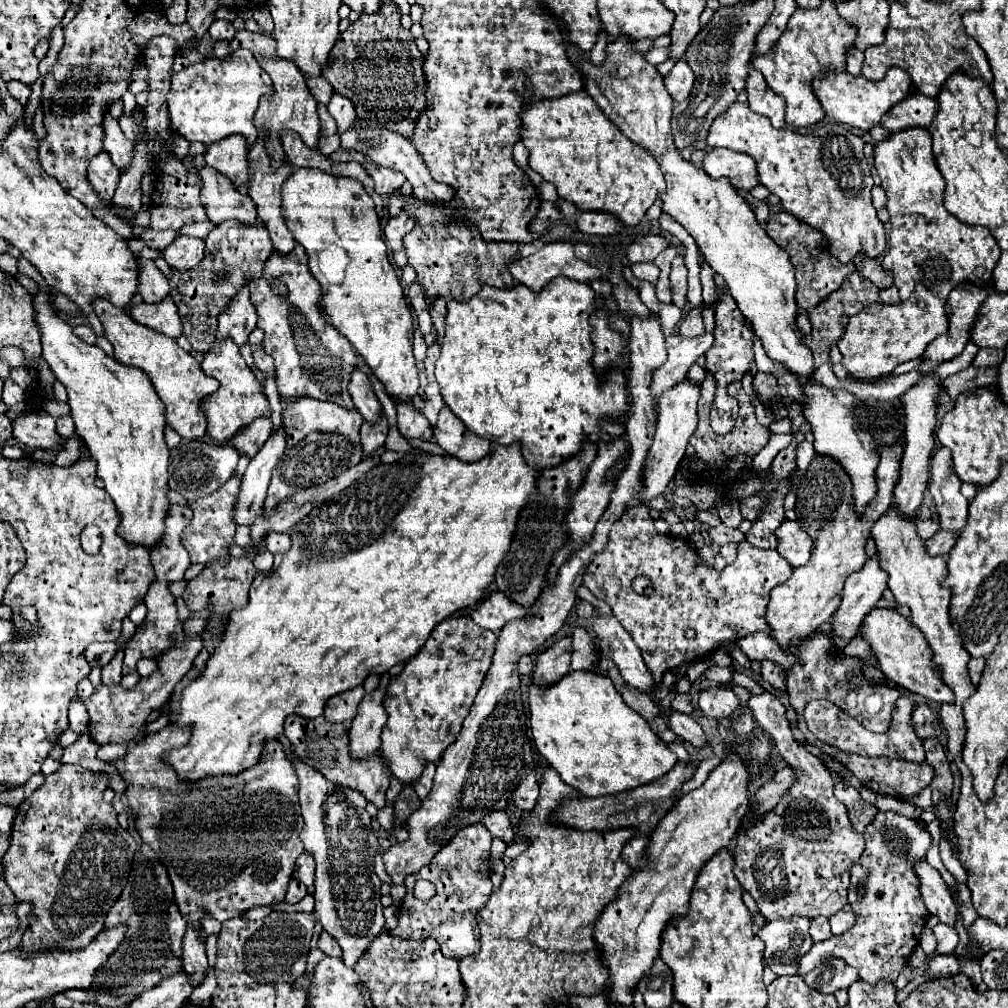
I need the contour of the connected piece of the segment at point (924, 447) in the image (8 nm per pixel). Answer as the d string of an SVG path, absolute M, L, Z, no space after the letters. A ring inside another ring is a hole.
M924 376L914 388L910 388L902 396L902 406L904 406L904 424L906 424L906 446L904 446L904 456L902 456L902 468L900 468L900 480L894 488L894 502L892 508L900 512L904 518L914 518L918 512L918 506L922 504L924 490L928 486L928 460L934 448L934 438L932 432L936 428L936 390L938 390L940 380L932 376Z

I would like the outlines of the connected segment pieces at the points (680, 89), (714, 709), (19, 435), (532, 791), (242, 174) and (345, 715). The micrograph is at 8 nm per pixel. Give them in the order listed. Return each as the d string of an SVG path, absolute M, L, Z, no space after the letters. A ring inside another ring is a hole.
M678 60L672 72L664 78L664 84L676 104L684 102L684 98L690 96L690 90L694 84L694 72L690 70L690 66L684 60Z
M720 686L720 688L704 688L698 692L698 708L708 718L728 718L738 708L738 696L732 692L732 686Z
M38 410L34 414L22 414L14 422L14 438L20 444L26 444L30 448L40 450L52 450L54 454L60 454L64 450L64 438L54 428L54 418Z
M530 774L512 792L512 806L518 810L532 810L536 800L538 800L538 778L536 774Z
M230 134L228 138L206 146L204 160L208 166L228 176L234 182L234 186L242 186L252 178L248 162L248 142L244 142L240 134Z
M362 686L332 696L332 698L326 702L324 718L326 718L328 722L344 722L344 720L348 720L348 718L354 718L354 716L356 716L356 706L360 704L362 698L364 698L364 688L362 688Z

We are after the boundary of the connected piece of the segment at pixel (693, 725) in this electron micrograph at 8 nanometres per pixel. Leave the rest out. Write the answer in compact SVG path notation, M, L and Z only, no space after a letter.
M670 708L670 712L668 712L668 726L670 726L672 732L676 732L680 738L690 742L692 746L700 748L700 746L706 744L706 734L702 732L700 724L692 716L688 716L684 712L678 712L678 710Z

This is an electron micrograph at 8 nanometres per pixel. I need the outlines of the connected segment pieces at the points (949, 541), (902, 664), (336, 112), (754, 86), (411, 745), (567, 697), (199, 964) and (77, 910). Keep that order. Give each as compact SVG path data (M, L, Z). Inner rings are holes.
M940 530L936 532L930 540L924 540L924 548L930 556L946 556L950 552L950 548L954 546L956 542L956 534L954 532L946 532L946 530Z
M876 606L870 610L870 614L864 616L864 622L860 624L858 632L872 646L878 664L888 680L902 688L908 688L910 692L926 696L928 700L934 700L938 704L954 702L954 692L942 682L940 674L932 666L932 650L924 640L922 632L916 626L912 626L910 620L904 618L900 612Z
M334 94L328 104L328 110L330 114L334 116L334 120L338 122L338 130L344 132L352 126L354 118L356 118L356 108L352 106L352 100L350 98L344 98L340 94Z
M750 70L748 76L748 84L746 84L746 92L748 92L748 104L750 110L756 114L762 114L766 118L770 118L774 128L784 128L784 100L774 94L772 90L768 90L768 84L764 82L764 74L760 74L758 70Z
M450 616L432 630L428 642L404 664L404 670L390 678L388 698L384 698L388 722L382 730L380 750L392 774L404 784L420 778L426 762L440 760L444 750L456 740L492 664L494 648L484 648L490 642L496 642L496 636L480 628L470 616Z
M572 670L564 678L560 678L560 682L542 688L540 684L530 682L528 696L532 712L532 736L540 756L560 774L560 778L568 786L576 788L584 796L618 794L622 790L648 784L664 776L678 760L676 754L668 750L668 746L652 732L648 722L626 706L626 702L616 692L612 680L592 670Z
M188 926L182 938L182 968L192 974L192 984L200 984L204 980L204 972L208 970L206 960L206 932Z
M62 764L54 774L50 774L46 778L46 782L32 796L28 796L18 806L16 818L14 818L14 824L12 824L12 842L10 842L10 848L4 854L2 862L4 862L4 870L6 870L6 884L10 884L16 898L30 902L34 906L34 912L36 912L36 922L22 936L22 944L20 944L22 950L46 950L46 948L52 948L52 946L60 946L60 950L80 950L80 948L88 946L88 942L92 942L92 938L96 938L96 934L102 932L104 918L106 918L110 906L122 894L122 890L128 882L128 870L132 868L132 858L134 858L134 852L138 848L138 840L134 836L130 836L124 828L120 828L120 824L116 820L114 806L110 802L104 802L102 792L108 788L108 782L110 782L110 776L106 772L92 772L74 764Z

